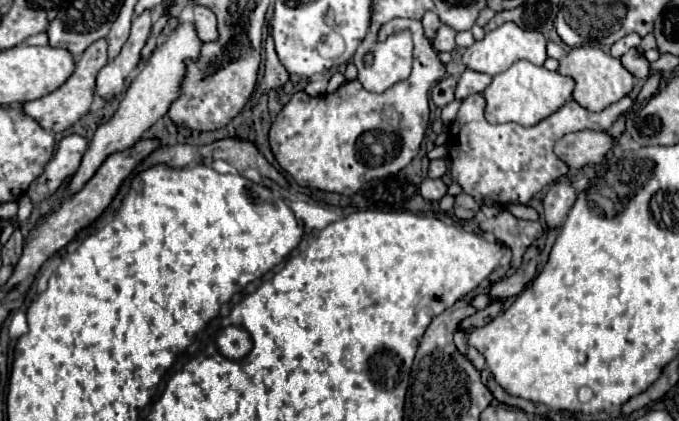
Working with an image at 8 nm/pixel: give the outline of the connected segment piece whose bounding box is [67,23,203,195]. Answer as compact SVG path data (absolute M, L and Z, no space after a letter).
M185 23L181 25L179 29L175 29L169 39L165 39L165 43L157 45L157 49L153 51L149 63L137 73L137 77L131 81L131 85L127 87L125 91L125 97L123 101L119 103L119 109L115 111L115 115L111 117L109 123L101 125L91 143L89 143L89 149L85 151L83 155L83 161L81 161L81 167L79 171L75 173L75 177L71 179L69 183L69 189L67 189L67 195L79 191L93 175L95 171L101 167L101 163L117 153L117 151L125 151L129 147L133 147L141 135L151 127L155 125L157 119L161 119L169 105L179 97L179 89L181 89L181 81L183 81L183 75L185 75L185 59L197 59L199 55L199 49L201 49L201 39L197 37L195 33L195 27L193 23Z

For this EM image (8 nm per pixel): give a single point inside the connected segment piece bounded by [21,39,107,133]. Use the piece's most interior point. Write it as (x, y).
(56, 111)

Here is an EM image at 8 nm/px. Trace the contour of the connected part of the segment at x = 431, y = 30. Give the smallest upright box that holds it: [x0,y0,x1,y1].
[423,11,441,39]

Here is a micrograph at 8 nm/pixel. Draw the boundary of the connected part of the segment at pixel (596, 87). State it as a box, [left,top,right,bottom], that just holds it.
[559,45,635,111]

